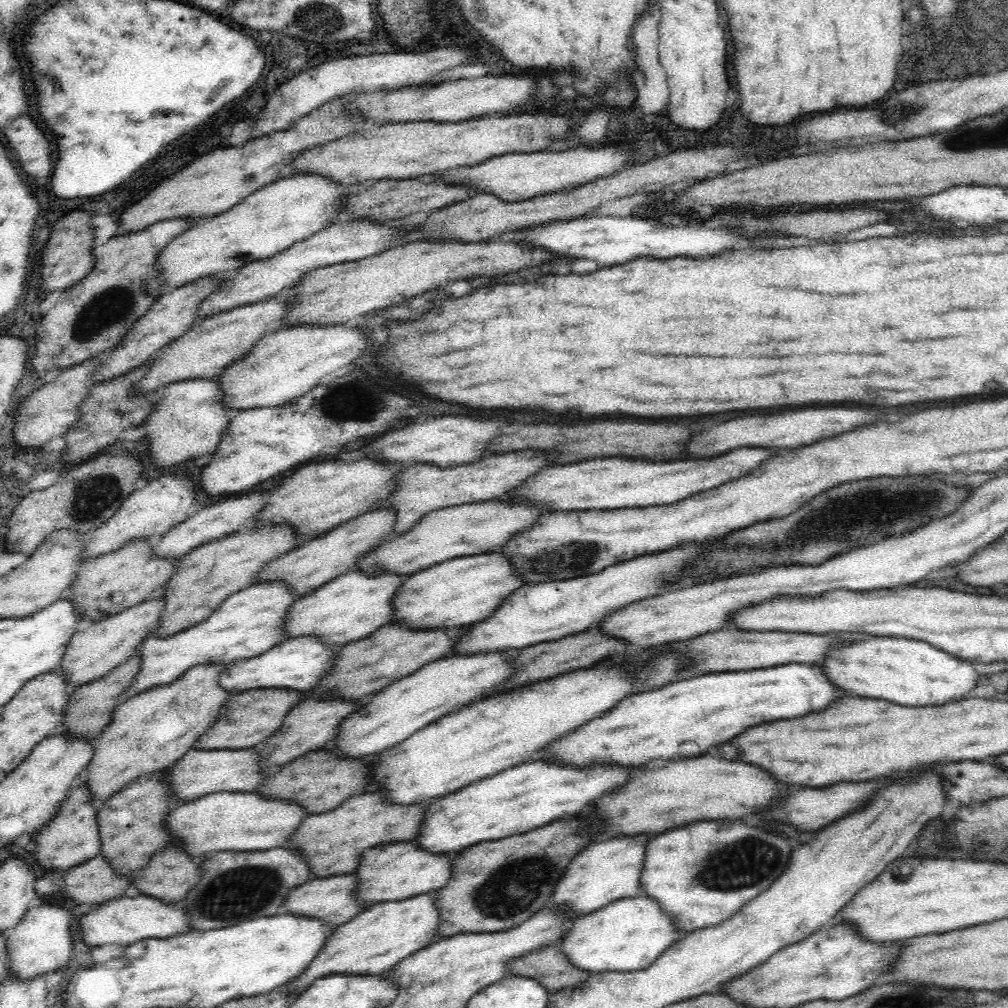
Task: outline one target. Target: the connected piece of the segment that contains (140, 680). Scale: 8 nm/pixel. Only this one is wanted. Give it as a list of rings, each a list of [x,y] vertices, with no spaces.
[[[284,580],[260,582],[260,584],[252,584],[240,590],[236,595],[230,596],[220,606],[220,609],[217,609],[204,622],[194,624],[190,628],[165,637],[148,636],[142,647],[137,651],[138,655],[142,655],[142,666],[140,666],[140,672],[138,672],[136,680],[132,682],[132,686],[128,690],[129,696],[156,685],[170,684],[195,664],[234,662],[264,654],[264,652],[275,648],[288,639],[286,636],[286,618],[295,603],[300,600],[301,596],[297,596],[295,590]]]

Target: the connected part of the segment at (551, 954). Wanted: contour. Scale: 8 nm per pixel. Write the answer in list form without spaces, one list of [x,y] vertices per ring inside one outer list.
[[[559,945],[546,946],[518,960],[512,960],[508,964],[508,969],[512,970],[514,975],[536,979],[551,993],[562,989],[580,988],[586,984],[591,974],[590,971],[572,965]]]

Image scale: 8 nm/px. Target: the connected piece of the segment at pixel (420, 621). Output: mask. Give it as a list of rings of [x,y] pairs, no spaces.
[[[500,550],[450,559],[415,572],[404,580],[394,600],[395,616],[391,622],[404,621],[414,629],[472,625],[492,616],[518,588],[527,584],[524,578],[516,572],[512,558]]]

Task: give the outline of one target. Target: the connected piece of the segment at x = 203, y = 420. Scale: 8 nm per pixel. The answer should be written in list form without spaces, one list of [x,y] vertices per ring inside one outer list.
[[[195,378],[170,383],[158,393],[154,410],[148,414],[142,426],[148,429],[151,452],[148,461],[159,466],[178,464],[182,460],[214,452],[230,427],[230,420],[237,412],[224,403],[224,393],[220,389],[220,379]]]

